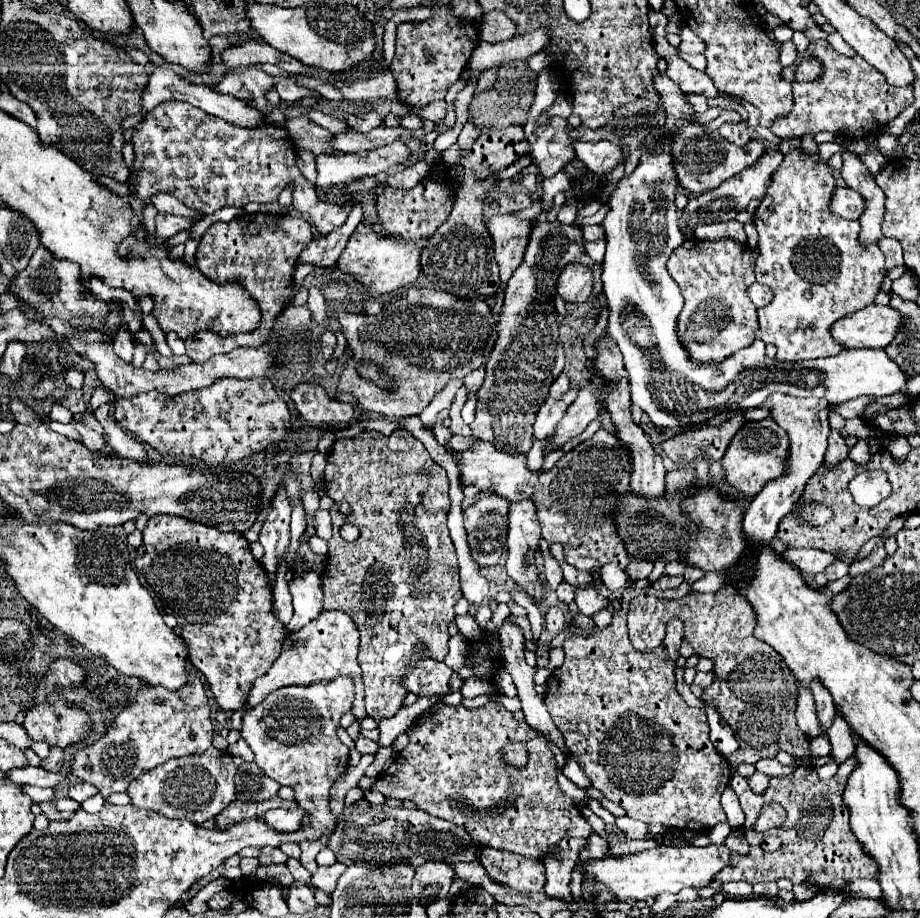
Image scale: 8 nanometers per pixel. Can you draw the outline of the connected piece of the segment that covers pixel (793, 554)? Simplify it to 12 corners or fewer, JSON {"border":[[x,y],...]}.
{"border":[[785,549],[787,563],[805,577],[823,573],[833,553],[815,549]]}

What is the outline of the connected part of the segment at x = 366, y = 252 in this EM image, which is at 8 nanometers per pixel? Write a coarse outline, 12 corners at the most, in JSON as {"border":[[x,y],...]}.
{"border":[[359,223],[337,265],[373,295],[419,275],[419,249]]}

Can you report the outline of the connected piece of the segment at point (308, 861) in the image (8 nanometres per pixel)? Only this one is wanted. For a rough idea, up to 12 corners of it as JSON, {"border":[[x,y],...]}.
{"border":[[329,835],[301,841],[301,863],[313,875],[315,857],[329,845]]}

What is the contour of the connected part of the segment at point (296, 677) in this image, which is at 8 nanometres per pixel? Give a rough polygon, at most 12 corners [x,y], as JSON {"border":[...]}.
{"border":[[341,611],[287,633],[249,705],[287,685],[351,677],[365,715],[359,633]]}

